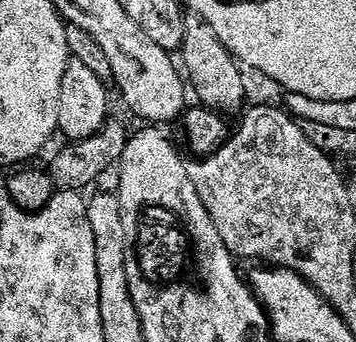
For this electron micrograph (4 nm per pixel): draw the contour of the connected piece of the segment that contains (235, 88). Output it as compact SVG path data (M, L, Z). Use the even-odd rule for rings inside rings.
M202 16L186 17L186 31L182 40L180 61L188 74L188 81L193 92L194 89L198 92L198 97L202 100L199 102L205 108L227 111L226 109L238 109L245 103L246 81L242 78L243 66L238 58L228 51L228 47L222 42L220 35Z

